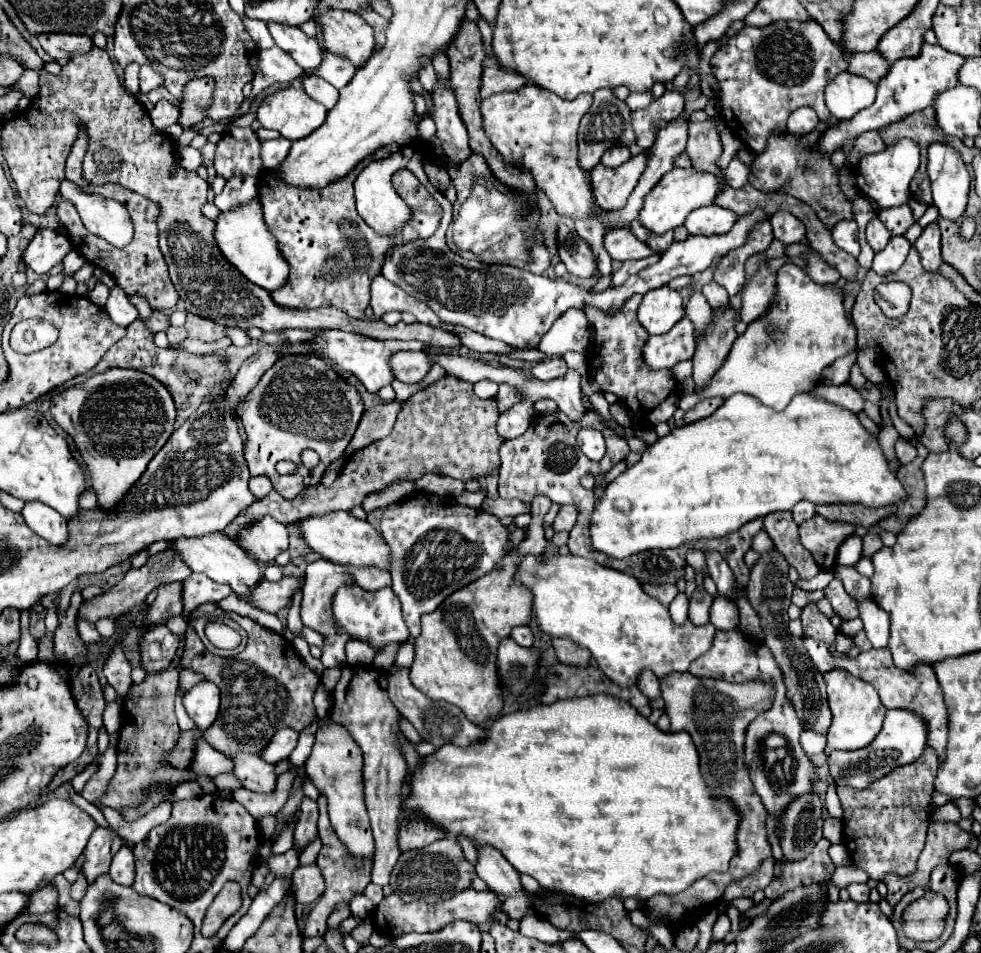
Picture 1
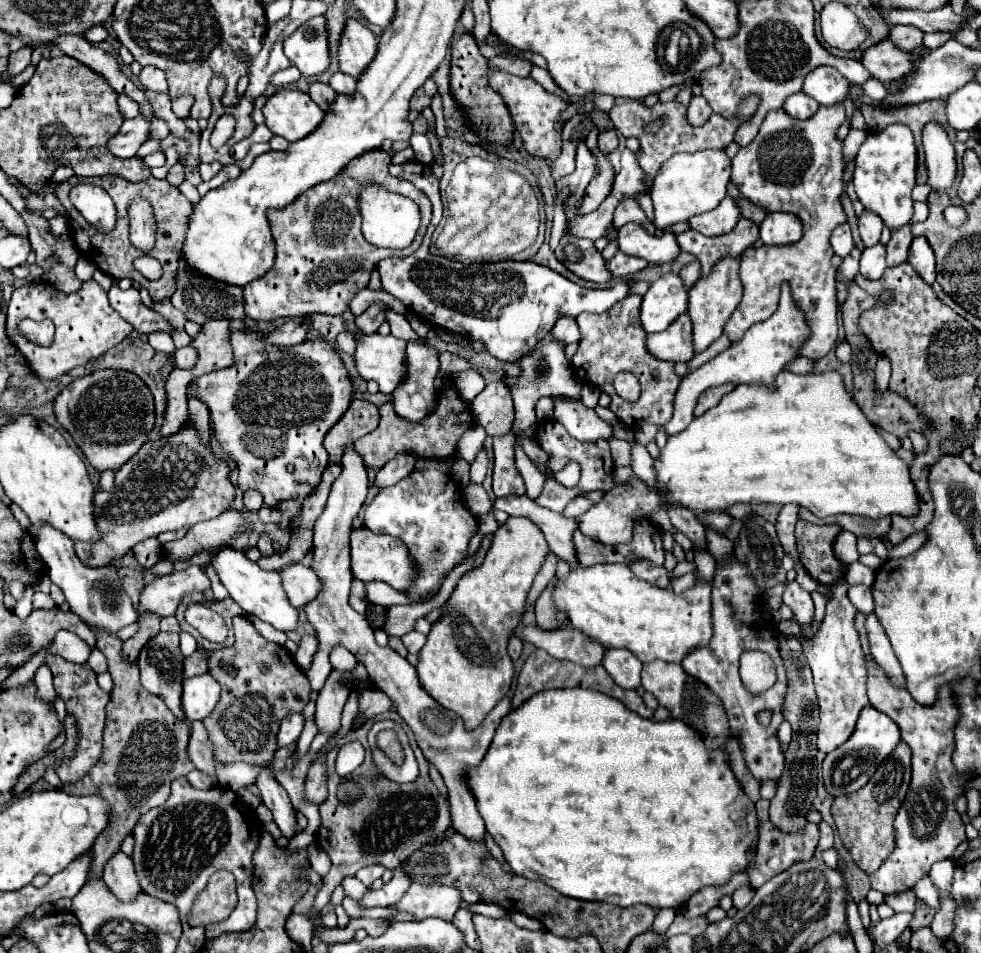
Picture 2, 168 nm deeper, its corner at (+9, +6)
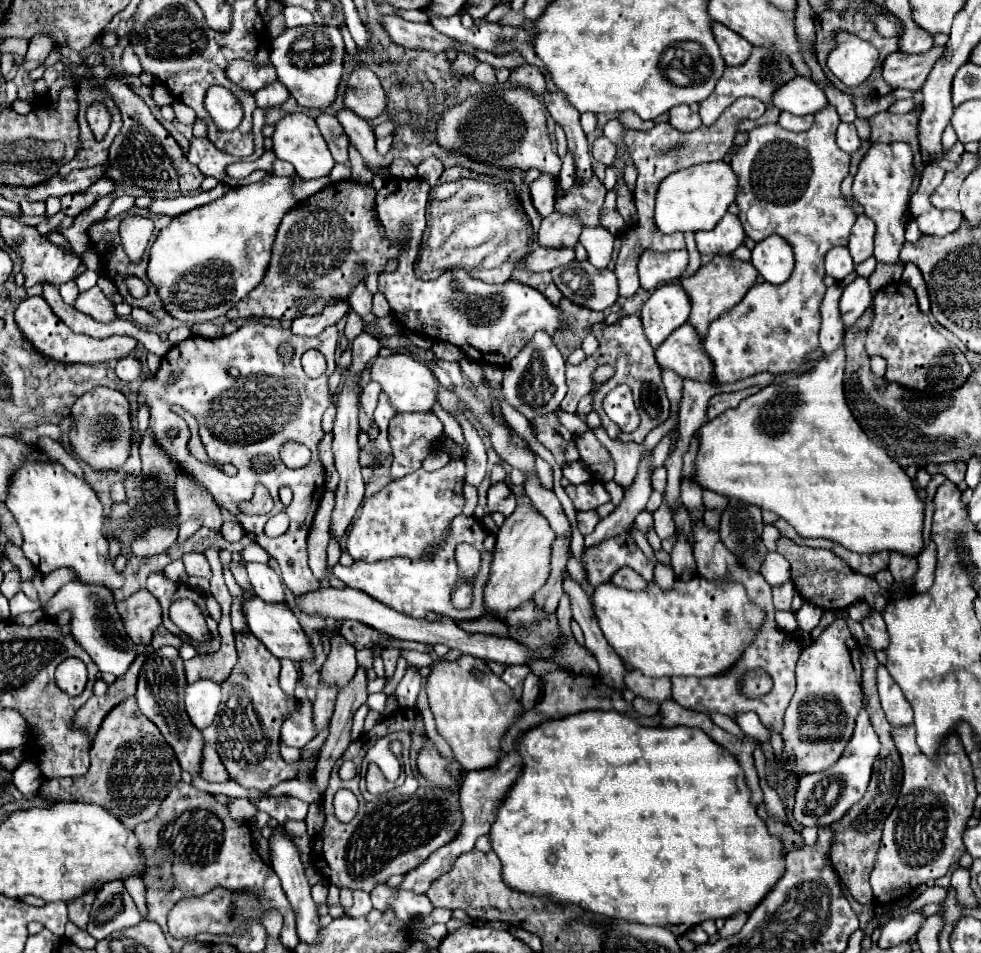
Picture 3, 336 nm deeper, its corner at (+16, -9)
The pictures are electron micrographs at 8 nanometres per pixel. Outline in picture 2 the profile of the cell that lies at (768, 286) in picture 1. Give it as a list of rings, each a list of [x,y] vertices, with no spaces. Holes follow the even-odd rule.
[[[845,103],[821,107],[813,117],[801,121],[789,117],[783,109],[767,113],[755,141],[741,147],[733,157],[731,181],[741,195],[761,207],[765,213],[793,213],[803,223],[803,237],[787,249],[771,249],[767,245],[759,249],[747,249],[741,255],[741,281],[743,299],[737,311],[727,319],[723,333],[731,343],[737,343],[743,333],[765,319],[769,319],[779,305],[781,285],[791,285],[795,305],[803,311],[811,335],[799,349],[799,357],[821,359],[837,345],[837,301],[835,301],[835,267],[831,265],[833,249],[829,237],[833,229],[847,223],[847,215],[841,205],[845,155],[843,141],[837,139],[837,129],[845,121]]]

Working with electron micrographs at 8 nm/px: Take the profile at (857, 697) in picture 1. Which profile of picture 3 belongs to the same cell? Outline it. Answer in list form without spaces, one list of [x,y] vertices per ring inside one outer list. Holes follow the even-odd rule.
[[[834,620],[822,634],[802,650],[796,664],[796,692],[790,700],[784,718],[784,754],[782,770],[786,770],[786,758],[796,756],[794,772],[814,774],[830,768],[844,752],[848,744],[854,720],[862,708],[862,690],[860,690],[860,644],[852,638],[844,620]]]

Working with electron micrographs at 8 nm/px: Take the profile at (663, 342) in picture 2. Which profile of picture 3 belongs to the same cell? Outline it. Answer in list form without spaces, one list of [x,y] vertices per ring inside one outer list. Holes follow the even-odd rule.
[[[688,324],[674,330],[656,350],[656,362],[660,368],[668,368],[682,378],[708,382],[714,378],[712,360],[704,352],[700,336]]]

